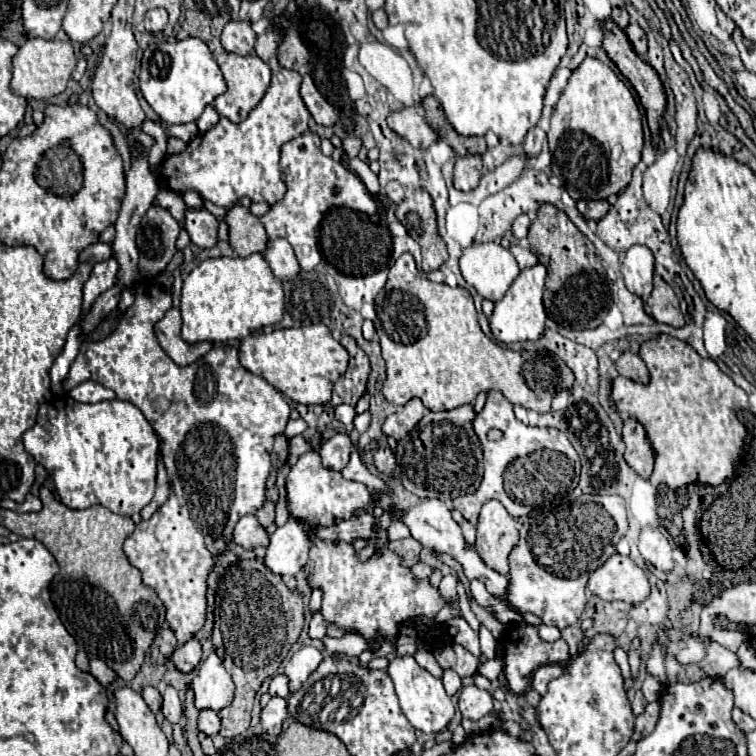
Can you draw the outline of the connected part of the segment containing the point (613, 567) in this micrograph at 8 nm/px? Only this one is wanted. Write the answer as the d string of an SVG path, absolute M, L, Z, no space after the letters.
M614 554L590 574L588 590L608 602L620 600L628 604L640 604L650 594L650 580L646 572L628 556Z

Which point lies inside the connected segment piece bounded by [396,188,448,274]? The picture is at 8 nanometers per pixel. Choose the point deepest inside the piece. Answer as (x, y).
(416, 213)

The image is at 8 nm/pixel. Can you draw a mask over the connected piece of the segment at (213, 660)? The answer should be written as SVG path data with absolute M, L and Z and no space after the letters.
M212 652L194 672L192 684L198 710L222 710L234 700L234 682L224 670L222 660Z

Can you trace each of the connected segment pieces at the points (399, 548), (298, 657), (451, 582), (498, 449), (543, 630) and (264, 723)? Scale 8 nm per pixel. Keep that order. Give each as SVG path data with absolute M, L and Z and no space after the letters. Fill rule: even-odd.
M410 536L410 538L404 538L404 540L390 542L388 548L390 548L392 552L400 554L400 556L402 556L402 564L410 568L410 566L416 562L416 556L418 556L420 550L422 550L422 544Z
M304 646L292 654L292 658L284 666L284 674L288 676L290 682L290 694L298 690L298 686L302 686L302 682L306 682L310 674L314 674L314 670L320 666L322 660L324 660L322 652L312 646Z
M448 574L448 576L444 576L442 578L442 582L440 582L440 594L446 598L446 600L452 600L454 596L456 596L456 584L458 584L458 576L454 576L454 574Z
M490 390L482 412L474 418L474 432L478 434L482 454L484 454L484 476L474 494L464 494L453 499L456 508L472 526L478 524L478 514L488 500L500 500L510 516L528 516L536 506L546 500L566 496L578 486L580 458L564 432L556 428L532 428L522 424L514 416L514 406L504 398L502 392ZM490 428L502 430L500 440L488 440L486 432Z
M546 624L538 626L538 634L540 634L540 638L546 640L546 642L556 642L556 640L562 638L562 634L560 634L560 630L558 630L556 626L546 626Z
M272 696L268 706L262 710L262 716L260 716L260 726L268 732L268 734L274 734L278 736L282 732L282 724L288 716L288 710L286 710L286 698L280 698L280 696Z

